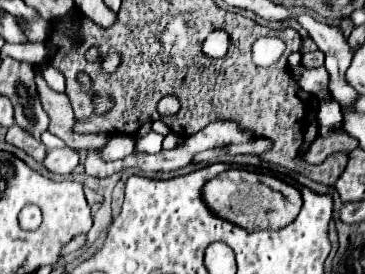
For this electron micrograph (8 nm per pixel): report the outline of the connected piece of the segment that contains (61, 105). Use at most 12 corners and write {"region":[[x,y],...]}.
{"region":[[36,69],[36,89],[50,117],[48,131],[68,147],[102,147],[104,133],[76,135],[68,95],[48,87]]}

